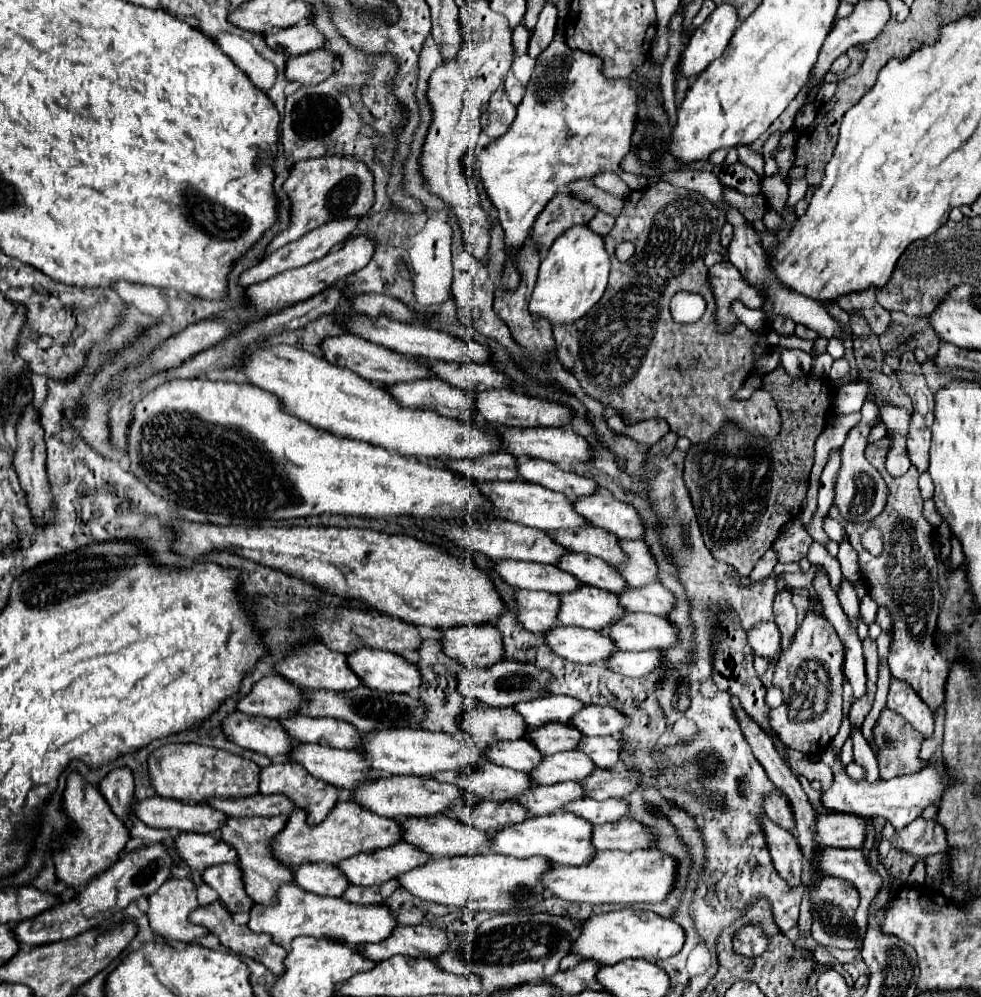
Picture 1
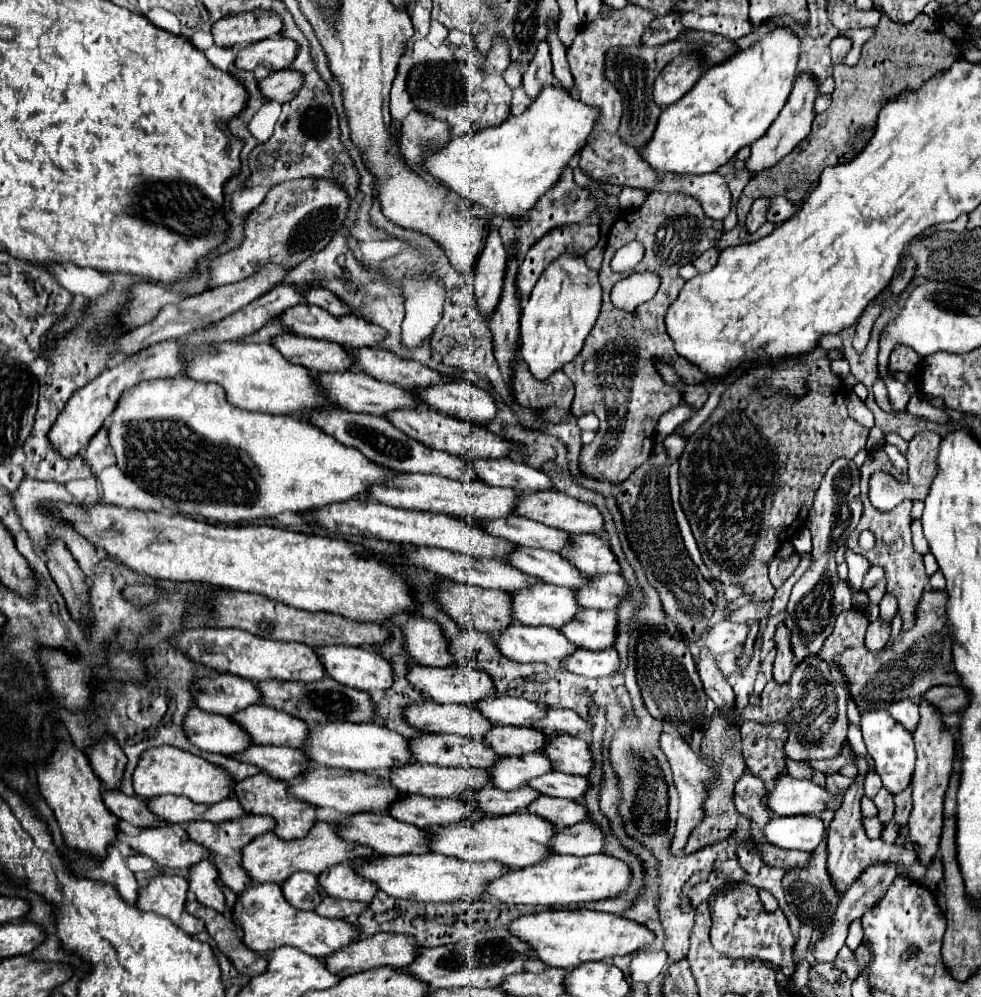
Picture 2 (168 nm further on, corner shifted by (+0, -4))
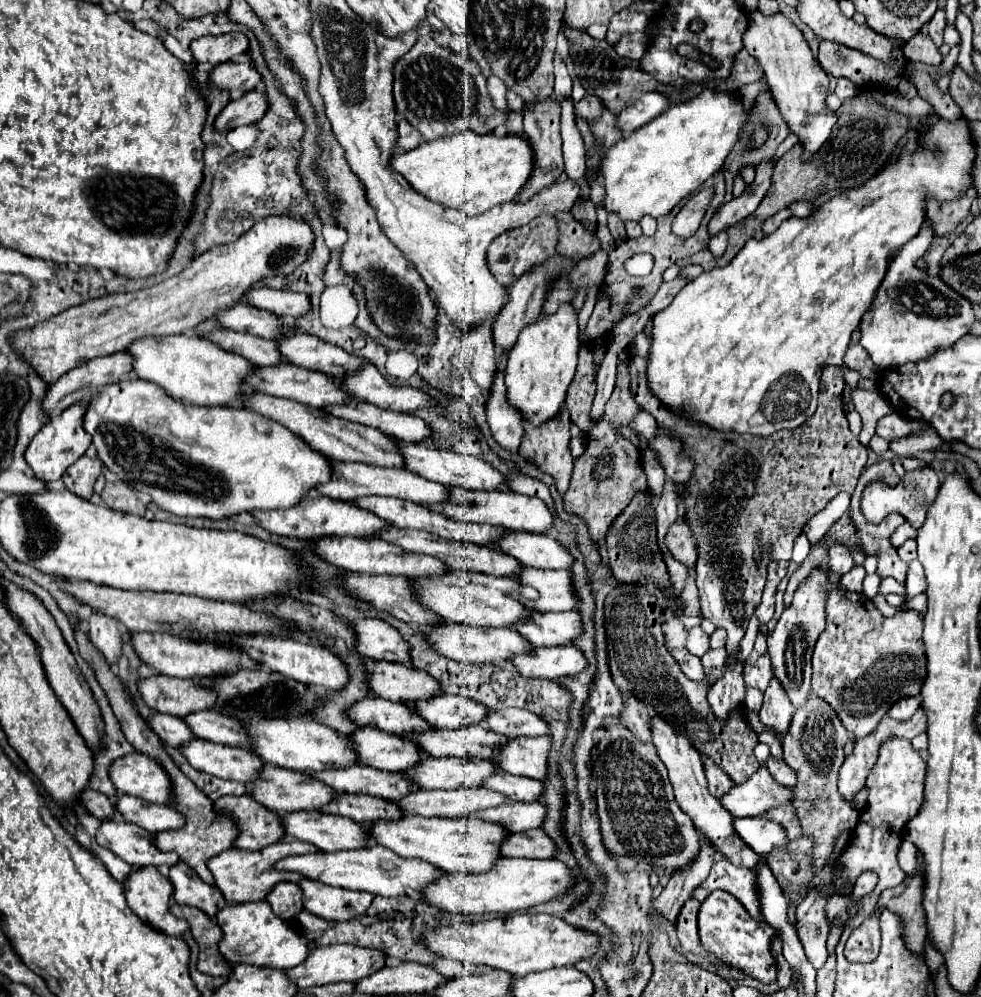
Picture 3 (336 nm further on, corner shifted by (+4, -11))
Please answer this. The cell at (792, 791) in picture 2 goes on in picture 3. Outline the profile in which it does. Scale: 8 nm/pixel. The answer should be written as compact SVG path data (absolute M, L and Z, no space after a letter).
M759 742L755 746L759 770L751 778L747 778L747 782L735 784L727 794L723 794L723 798L719 798L721 806L727 812L731 812L735 818L763 816L773 806L791 804L791 788L775 784L771 774L763 766L769 754L771 754L769 746Z

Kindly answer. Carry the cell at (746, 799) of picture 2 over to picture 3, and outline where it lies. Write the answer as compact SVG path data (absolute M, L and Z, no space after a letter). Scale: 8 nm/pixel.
M703 758L703 762L705 762L705 776L707 776L707 788L709 788L709 792L711 792L711 796L715 796L715 798L719 798L719 796L723 796L727 790L731 790L731 786L733 786L733 782L731 782L731 778L719 768L719 766L715 766L713 764L713 760L709 760L709 758Z

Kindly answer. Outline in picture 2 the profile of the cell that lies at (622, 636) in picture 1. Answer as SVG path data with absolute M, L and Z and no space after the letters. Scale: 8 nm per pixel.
M583 609L561 631L571 643L579 647L589 647L591 651L603 651L607 647L613 647L617 641L619 617L615 611Z

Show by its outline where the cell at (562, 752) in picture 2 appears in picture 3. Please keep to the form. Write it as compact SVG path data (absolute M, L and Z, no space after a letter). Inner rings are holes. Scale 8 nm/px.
M547 736L509 738L507 746L499 750L493 762L499 762L499 766L503 766L503 772L507 774L545 780L549 750L551 750L551 740ZM519 770L527 770L527 772L519 772Z

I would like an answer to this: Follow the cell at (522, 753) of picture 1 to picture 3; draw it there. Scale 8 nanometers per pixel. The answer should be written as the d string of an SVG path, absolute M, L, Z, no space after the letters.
M359 728L349 734L349 738L355 742L355 750L359 750L359 762L375 766L377 770L401 772L427 758L427 754L423 754L411 742L405 742L399 736L387 734L379 728Z

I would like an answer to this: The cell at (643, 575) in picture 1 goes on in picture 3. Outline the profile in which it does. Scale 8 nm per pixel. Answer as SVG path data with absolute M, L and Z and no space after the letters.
M507 532L503 538L497 538L493 546L505 554L511 554L513 558L519 558L523 566L569 570L573 564L573 558L567 554L567 550L545 534Z

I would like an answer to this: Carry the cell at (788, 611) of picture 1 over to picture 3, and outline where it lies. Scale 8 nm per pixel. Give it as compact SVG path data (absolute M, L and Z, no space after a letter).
M773 678L769 682L769 688L765 690L765 702L759 712L759 720L763 722L763 726L773 728L775 738L781 742L783 734L787 734L787 726L791 724L791 714L795 714L795 708L791 706L781 684Z

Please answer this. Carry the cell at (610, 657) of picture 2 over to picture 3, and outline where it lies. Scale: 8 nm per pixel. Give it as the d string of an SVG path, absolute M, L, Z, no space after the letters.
M567 644L535 648L535 654L519 654L519 658L513 658L511 664L521 676L551 680L557 676L579 674L587 662L577 648Z

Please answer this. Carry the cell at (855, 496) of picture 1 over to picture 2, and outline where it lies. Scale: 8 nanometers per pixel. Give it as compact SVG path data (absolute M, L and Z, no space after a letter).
M837 459L825 473L821 487L817 489L813 507L809 511L807 527L813 535L813 563L809 571L795 583L791 591L791 599L787 605L785 625L793 631L791 645L793 653L799 661L803 661L811 653L819 653L827 635L831 635L835 619L841 611L851 609L851 591L845 581L837 577L835 551L839 545L845 545L847 537L853 533L853 525L859 523L863 515L863 503L859 499L861 471L853 467L853 459Z

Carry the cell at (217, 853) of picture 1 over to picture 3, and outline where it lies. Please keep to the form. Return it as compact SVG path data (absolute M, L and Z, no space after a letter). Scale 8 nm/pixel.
M103 820L95 840L131 866L173 866L179 858L171 852L161 852L153 842L153 834L125 820Z

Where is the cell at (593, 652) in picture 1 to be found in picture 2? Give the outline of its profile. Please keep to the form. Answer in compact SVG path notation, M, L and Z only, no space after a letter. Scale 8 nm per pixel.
M521 623L511 625L497 637L501 653L513 661L529 663L541 661L547 665L561 663L567 655L573 655L579 647L563 637L559 629L553 627L527 627Z

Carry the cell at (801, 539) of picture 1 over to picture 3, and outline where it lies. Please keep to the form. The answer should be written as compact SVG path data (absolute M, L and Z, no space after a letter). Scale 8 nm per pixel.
M817 546L809 555L789 580L785 606L791 604L793 592L813 568L823 568L827 572L831 582L825 606L827 626L813 650L813 692L839 714L843 726L855 738L861 738L875 730L879 720L899 698L919 698L927 676L927 660L921 640L923 618L913 610L901 610L895 616L885 618L865 594L849 592L839 586L841 576L831 572L829 556L823 546Z

